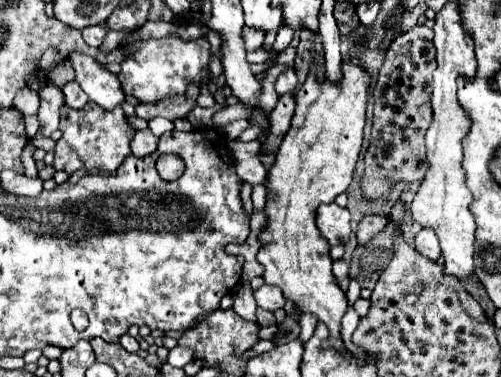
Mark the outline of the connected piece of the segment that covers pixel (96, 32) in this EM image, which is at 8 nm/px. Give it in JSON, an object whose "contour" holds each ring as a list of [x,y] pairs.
{"contour":[[[94,25],[94,27],[86,27],[82,29],[82,37],[90,47],[100,47],[102,39],[106,35],[106,29],[102,25]]]}

